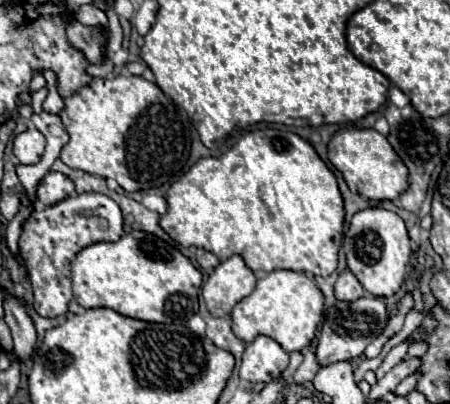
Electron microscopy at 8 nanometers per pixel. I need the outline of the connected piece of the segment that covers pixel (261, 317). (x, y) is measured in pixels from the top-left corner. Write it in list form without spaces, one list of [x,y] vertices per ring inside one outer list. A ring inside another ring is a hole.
[[[273,270],[265,278],[257,280],[255,290],[233,308],[231,328],[235,336],[247,344],[253,342],[259,334],[265,334],[277,340],[283,350],[297,352],[309,346],[309,342],[315,338],[323,318],[323,306],[323,292],[305,274],[293,270]]]

